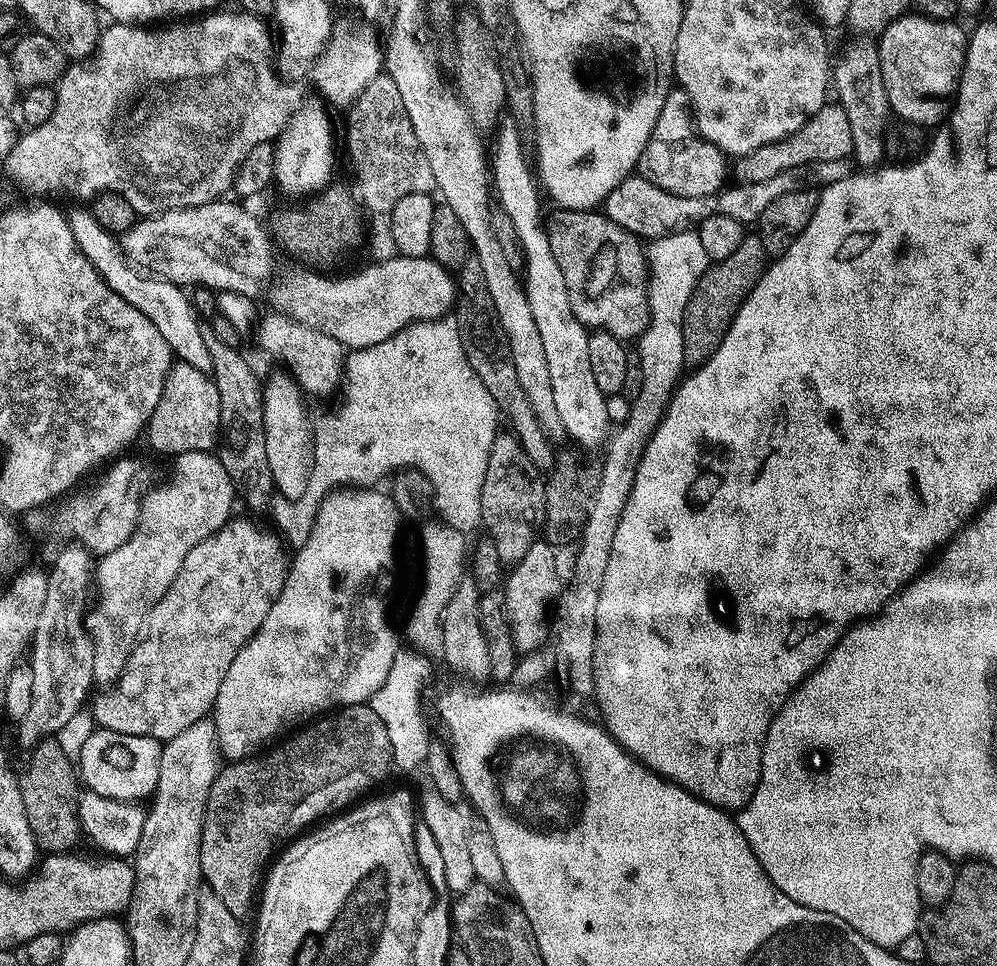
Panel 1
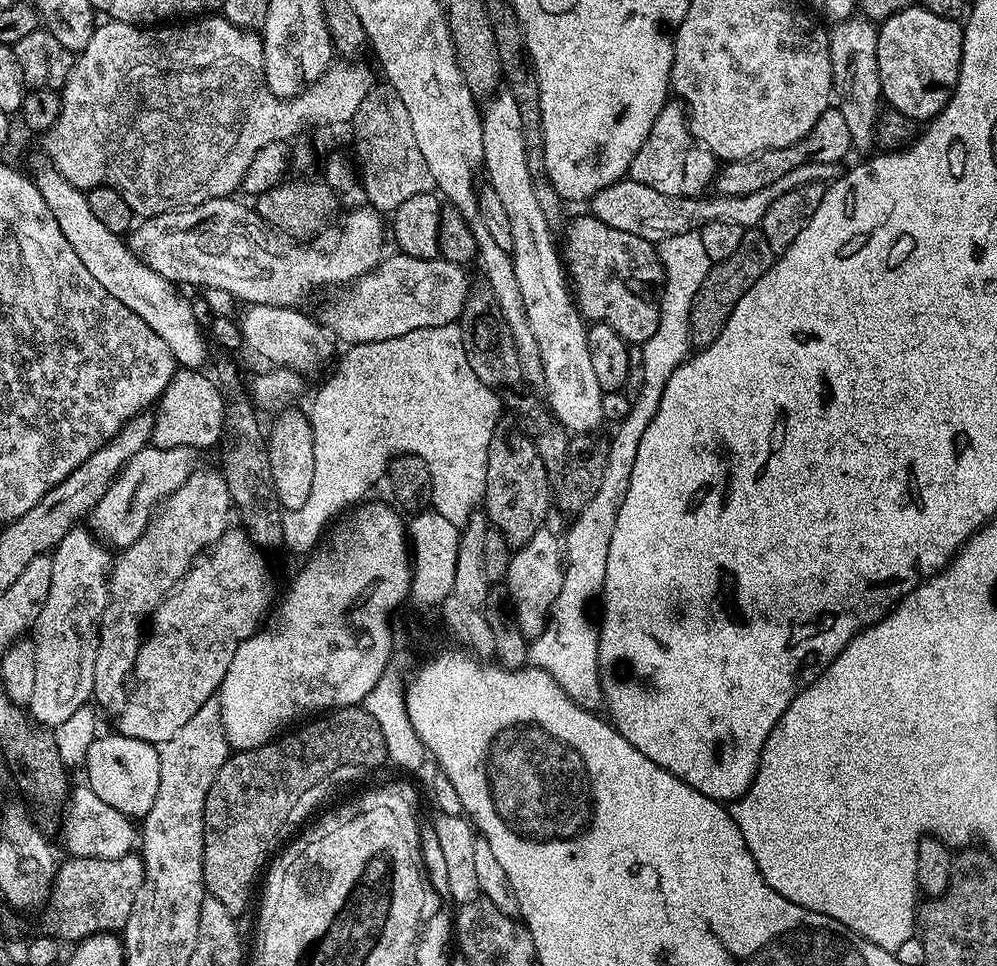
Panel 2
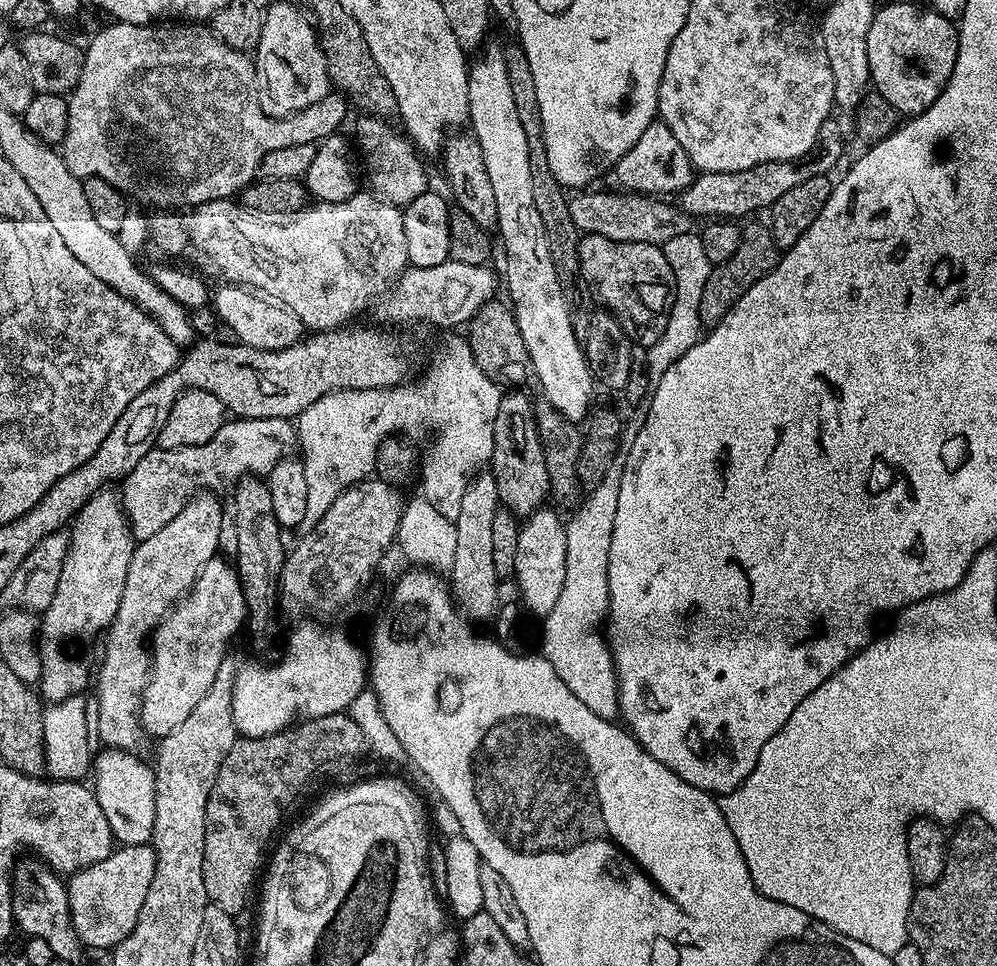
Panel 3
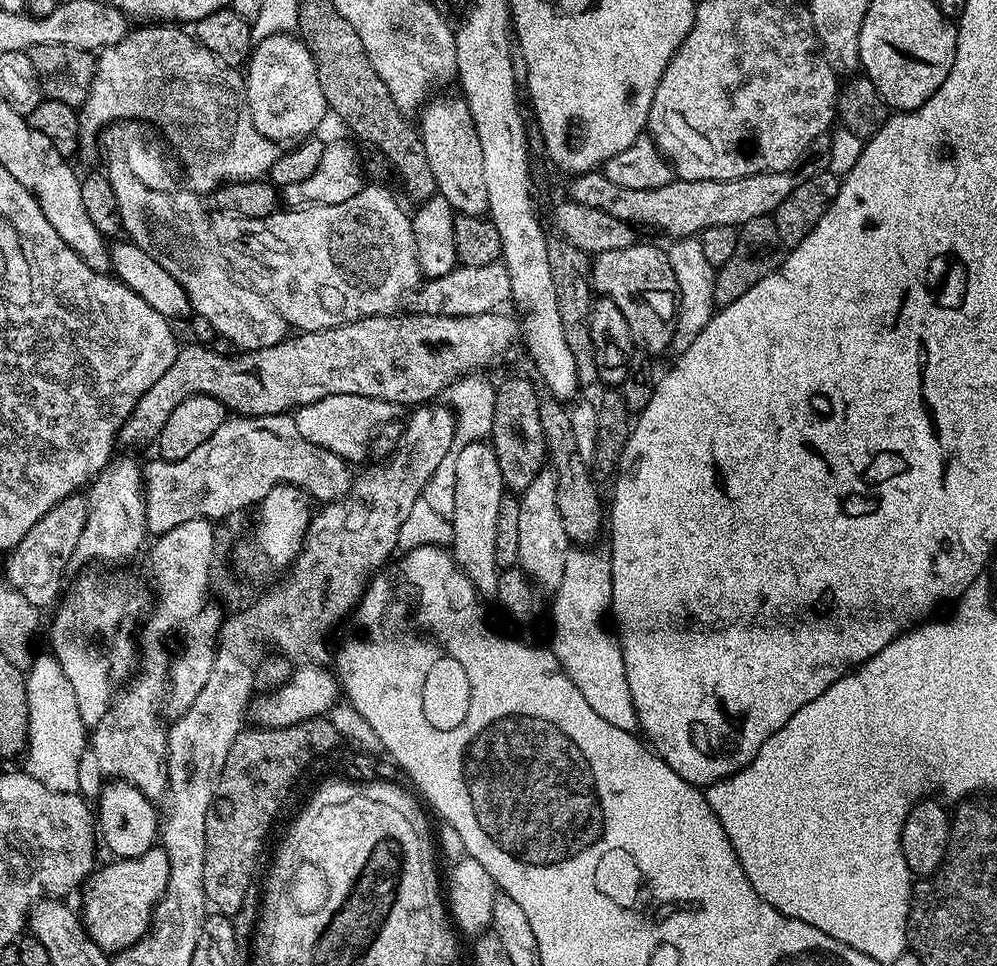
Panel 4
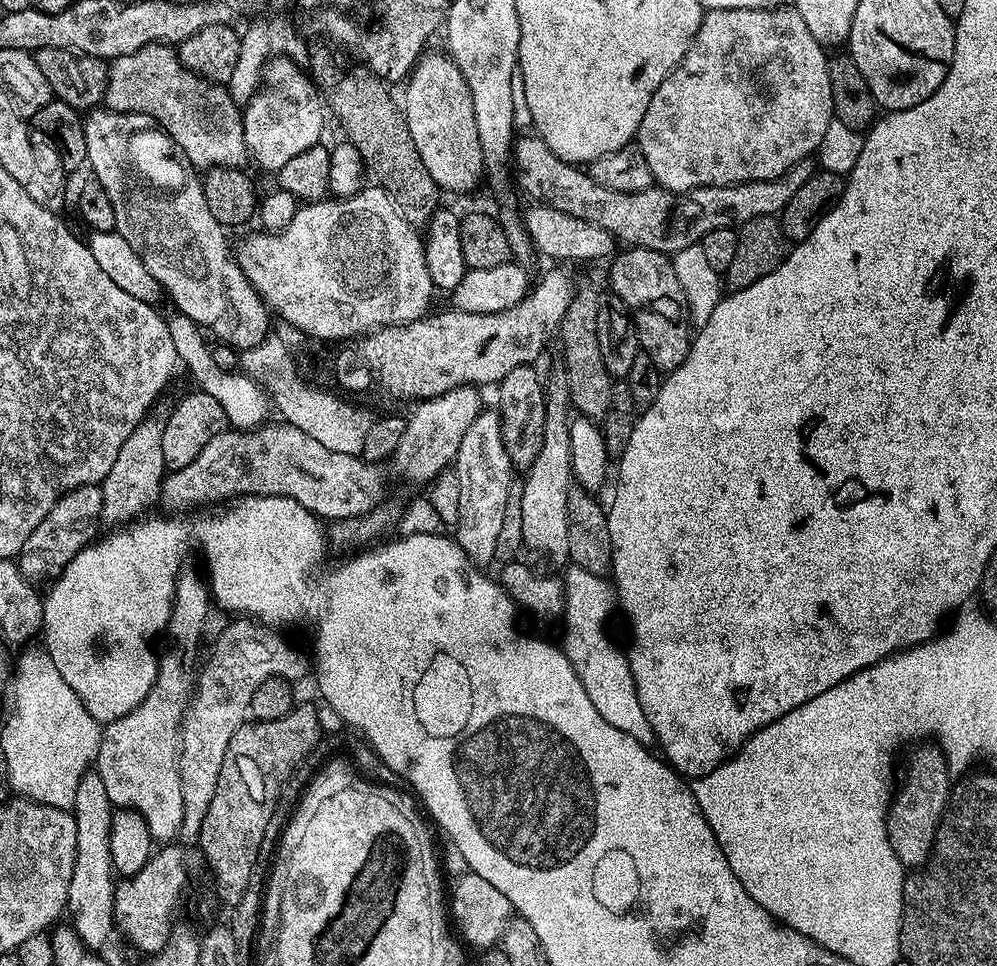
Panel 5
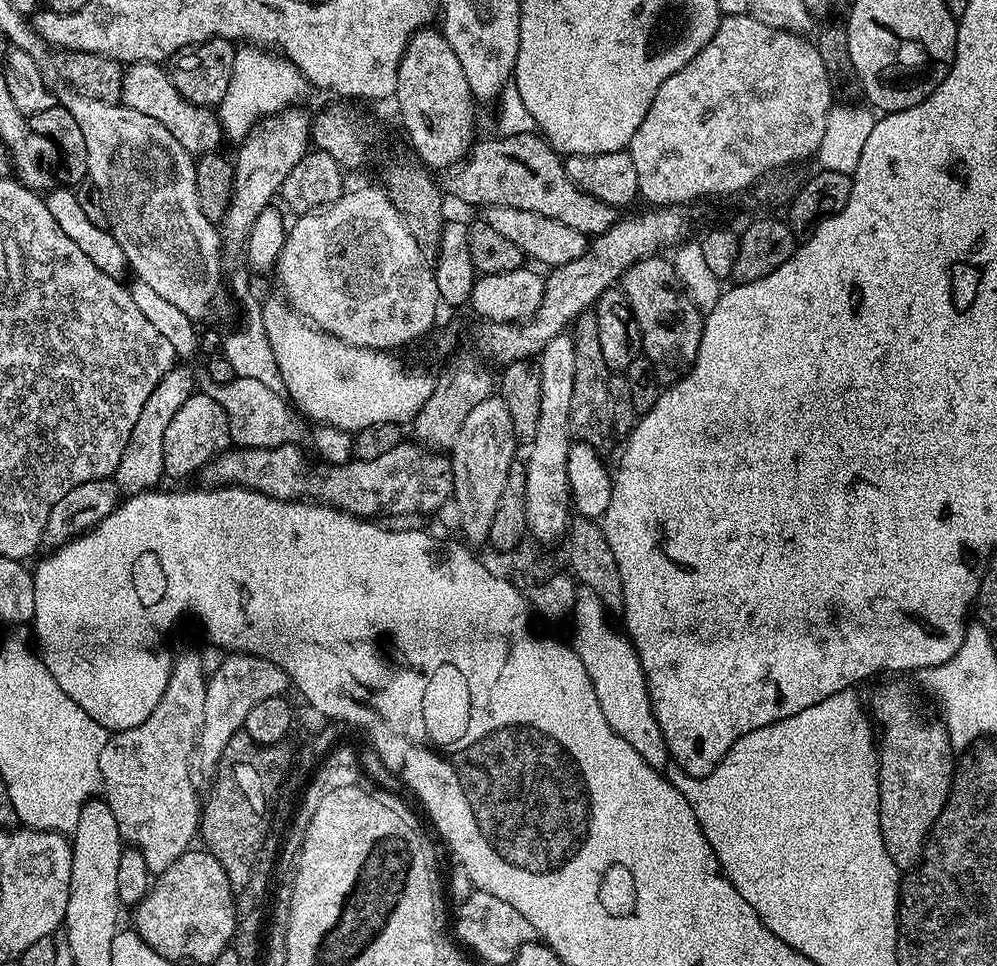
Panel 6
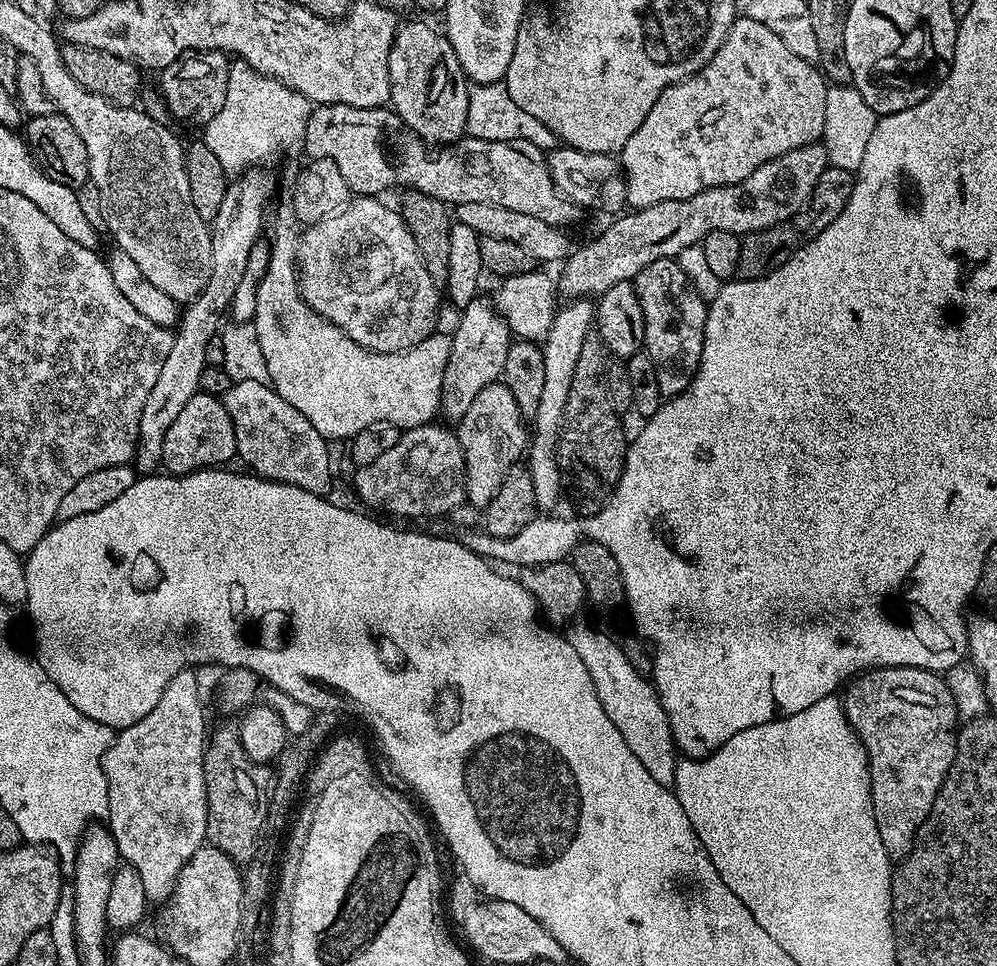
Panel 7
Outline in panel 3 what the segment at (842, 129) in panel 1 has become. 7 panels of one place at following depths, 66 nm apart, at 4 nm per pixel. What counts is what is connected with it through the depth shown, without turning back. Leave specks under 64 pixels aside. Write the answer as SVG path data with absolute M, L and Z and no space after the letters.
M829 118L827 122L822 126L822 130L818 134L816 144L810 149L805 156L801 156L799 160L793 162L790 160L779 160L778 162L762 162L758 166L754 166L750 170L738 170L737 172L700 172L699 175L693 179L692 185L689 188L684 189L683 192L679 193L678 204L679 207L683 208L689 216L693 218L699 218L699 216L708 216L704 218L740 218L736 216L748 216L751 212L760 212L763 210L771 209L774 202L778 202L778 198L782 198L782 194L786 194L786 190L791 190L794 185L798 182L806 182L806 178L814 178L815 176L822 176L831 173L831 168L835 166L844 156L844 136L840 133L840 128L835 124L835 119Z

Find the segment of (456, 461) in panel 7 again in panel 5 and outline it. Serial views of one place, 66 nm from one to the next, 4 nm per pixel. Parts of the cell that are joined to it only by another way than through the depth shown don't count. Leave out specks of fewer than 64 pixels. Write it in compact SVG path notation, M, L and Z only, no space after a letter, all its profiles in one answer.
M272 423L251 430L225 430L210 438L210 442L202 446L202 454L198 454L190 466L173 468L165 475L159 503L165 504L169 513L184 514L189 511L187 508L200 510L203 504L220 506L242 496L289 496L328 522L365 516L381 503L380 499L384 496L384 468L379 463L368 463L360 456L338 454L338 450L326 450L322 442L310 438L310 434L302 434L302 430L293 424Z

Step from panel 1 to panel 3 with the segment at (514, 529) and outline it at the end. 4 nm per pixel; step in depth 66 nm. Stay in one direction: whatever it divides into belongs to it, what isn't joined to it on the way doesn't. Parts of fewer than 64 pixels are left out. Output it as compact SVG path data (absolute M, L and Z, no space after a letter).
M508 390L501 395L498 402L498 414L494 417L494 450L490 461L490 471L497 486L501 505L517 518L527 518L545 503L544 495L549 495L548 475L546 474L546 458L542 450L542 442L538 438L536 420L532 416L532 401L524 390Z

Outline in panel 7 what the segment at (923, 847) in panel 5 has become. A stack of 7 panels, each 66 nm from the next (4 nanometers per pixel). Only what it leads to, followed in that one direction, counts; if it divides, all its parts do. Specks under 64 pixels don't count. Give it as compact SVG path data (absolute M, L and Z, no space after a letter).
M873 668L855 677L846 691L842 703L848 713L848 722L856 729L868 751L872 805L882 846L889 857L903 858L912 849L916 832L930 814L938 790L954 762L958 731L954 694L948 689L943 675L921 668Z

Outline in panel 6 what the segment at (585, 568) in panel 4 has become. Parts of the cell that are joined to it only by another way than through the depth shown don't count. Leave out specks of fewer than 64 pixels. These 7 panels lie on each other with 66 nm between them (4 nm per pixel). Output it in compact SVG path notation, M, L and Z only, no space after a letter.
M581 587L576 593L576 605L572 608L570 623L573 624L570 646L578 654L582 666L586 666L586 674L590 674L590 682L594 686L594 694L598 694L600 713L606 717L608 728L618 734L618 738L626 738L638 754L652 768L667 769L670 764L666 738L662 738L662 726L658 726L658 718L654 718L654 710L650 702L650 694L646 686L644 671L636 648L627 635L615 632L608 625L609 613L604 603L589 588Z

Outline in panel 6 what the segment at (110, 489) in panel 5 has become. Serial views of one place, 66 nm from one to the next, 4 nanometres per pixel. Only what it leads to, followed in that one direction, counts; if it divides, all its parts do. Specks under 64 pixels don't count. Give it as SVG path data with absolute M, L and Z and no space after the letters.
M174 366L160 379L158 386L150 390L150 398L142 406L138 414L138 422L134 422L134 430L130 430L130 442L126 442L126 450L122 450L122 462L118 462L114 479L116 487L124 494L135 494L157 487L159 480L165 479L164 459L162 458L162 441L166 439L166 429L174 414L190 398L197 387L196 380L188 368Z

